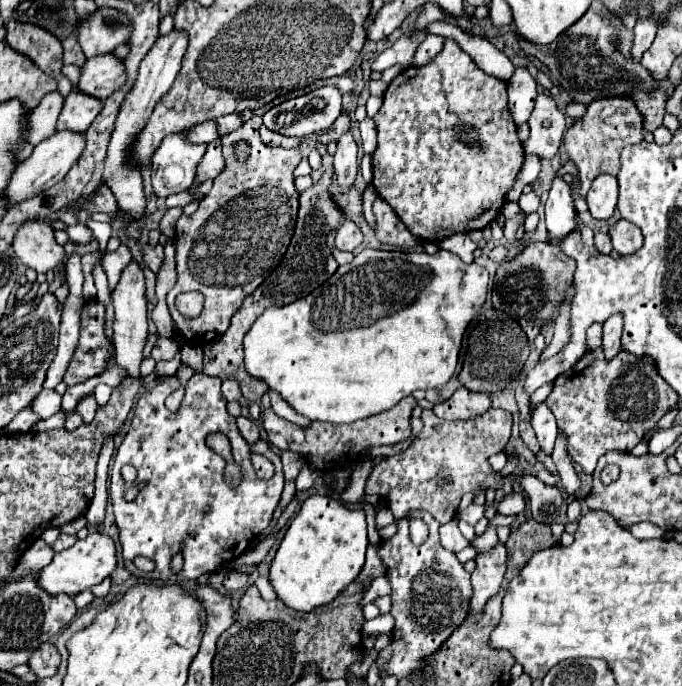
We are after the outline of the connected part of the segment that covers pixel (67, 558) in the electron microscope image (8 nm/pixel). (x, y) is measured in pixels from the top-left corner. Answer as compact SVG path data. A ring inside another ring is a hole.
M94 532L84 540L78 540L74 546L54 554L52 562L42 568L40 572L40 586L56 596L56 594L78 594L82 590L86 590L88 586L100 584L100 578L110 576L118 566L118 558L116 558L116 544L108 534L102 532Z

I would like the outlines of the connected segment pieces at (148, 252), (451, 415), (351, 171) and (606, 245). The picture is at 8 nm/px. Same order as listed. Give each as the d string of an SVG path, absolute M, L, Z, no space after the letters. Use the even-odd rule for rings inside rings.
M142 244L140 252L142 252L144 264L146 264L152 272L158 272L158 268L160 268L160 264L162 264L162 260L164 260L162 244L156 244L156 246L152 246L152 244Z
M458 388L452 398L434 406L434 414L444 420L476 420L492 408L492 400L486 394L470 392L468 388Z
M352 132L342 134L338 140L338 150L334 154L334 176L342 190L350 188L358 174L358 144Z
M598 232L594 236L594 242L598 251L602 252L603 254L610 254L613 250L613 246L610 242L610 236L608 233Z

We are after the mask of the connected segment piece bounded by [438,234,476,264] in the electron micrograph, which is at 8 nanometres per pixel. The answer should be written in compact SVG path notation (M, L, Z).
M466 234L450 236L450 238L442 240L438 246L444 248L444 250L450 250L450 252L454 252L454 254L458 254L466 264L472 264L472 262L474 262L474 250L476 250L476 244L474 244L472 240L468 240Z

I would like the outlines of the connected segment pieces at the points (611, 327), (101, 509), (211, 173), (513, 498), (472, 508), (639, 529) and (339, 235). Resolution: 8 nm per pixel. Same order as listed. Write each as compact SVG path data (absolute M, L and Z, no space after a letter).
M614 314L604 322L604 336L602 336L602 348L606 358L614 358L620 352L620 344L622 344L622 328L624 328L624 320L622 314Z
M109 438L102 447L97 462L94 497L85 515L88 523L96 528L105 518L106 505L109 497L107 493L108 467L114 454L114 449L114 440L113 438Z
M214 140L208 144L208 150L206 150L206 154L197 168L196 178L202 182L208 178L216 178L222 168L224 168L224 158L222 158L220 140Z
M508 494L500 504L498 504L498 514L504 514L504 516L508 516L508 514L512 514L512 516L516 516L516 514L520 514L520 512L524 512L524 508L526 508L526 498L522 496L522 494Z
M470 504L468 508L460 510L458 514L460 514L460 518L462 518L462 520L466 520L470 526L476 526L476 524L478 524L478 520L484 516L484 506L476 506L476 504Z
M652 522L632 524L632 526L628 526L628 532L636 538L662 538L664 536L664 532L660 528L656 528Z
M346 220L336 232L336 248L346 252L354 252L362 244L362 240L364 240L364 234L354 220Z

